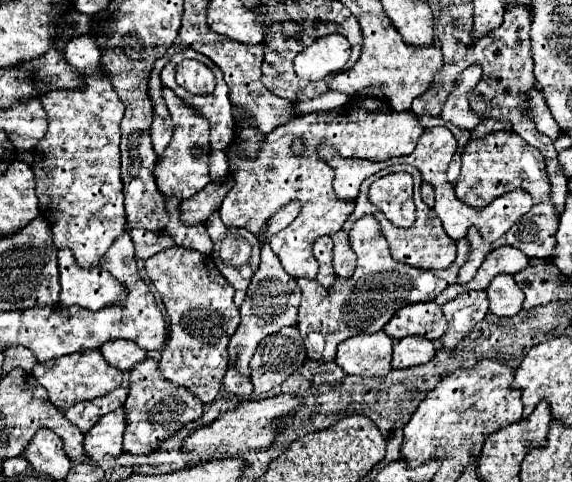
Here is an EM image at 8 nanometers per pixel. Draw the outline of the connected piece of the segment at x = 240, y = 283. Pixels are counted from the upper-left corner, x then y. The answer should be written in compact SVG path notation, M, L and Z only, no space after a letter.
M215 211L207 223L209 233L227 233L227 237L217 243L213 251L213 259L221 275L235 287L235 289L247 289L251 277L257 271L259 265L259 245L251 245L249 241L257 241L253 233L247 233L245 229L225 229L219 211Z

